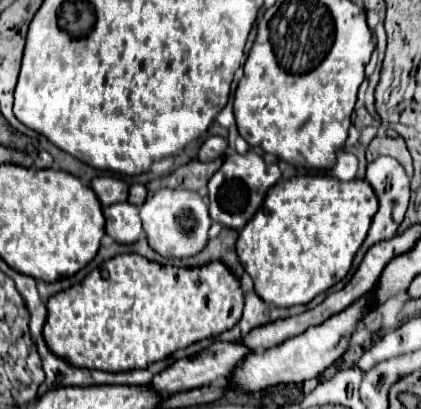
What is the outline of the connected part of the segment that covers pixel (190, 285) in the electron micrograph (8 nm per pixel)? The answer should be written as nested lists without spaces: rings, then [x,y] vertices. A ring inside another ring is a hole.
[[[125,253],[125,255],[117,255],[113,259],[109,259],[107,263],[103,263],[101,267],[93,269],[85,279],[83,283],[75,285],[75,287],[69,287],[57,295],[53,295],[47,303],[47,323],[45,323],[45,329],[43,329],[43,335],[45,335],[45,341],[49,345],[49,349],[53,353],[57,353],[59,357],[65,357],[71,365],[77,365],[77,367],[87,367],[87,369],[99,369],[99,371],[129,371],[129,369],[141,369],[141,367],[147,367],[149,363],[155,363],[155,361],[161,361],[165,357],[169,357],[171,353],[175,353],[177,349],[185,349],[187,345],[195,343],[195,341],[201,341],[205,337],[213,337],[215,333],[223,333],[227,329],[231,329],[239,319],[241,319],[241,313],[243,313],[243,305],[245,305],[245,297],[243,297],[243,289],[241,289],[241,281],[239,277],[235,277],[227,265],[223,261],[213,261],[213,263],[207,263],[207,265],[201,265],[201,267],[193,267],[193,269],[183,269],[183,267],[171,267],[171,265],[159,265],[159,263],[153,263],[137,253]]]

